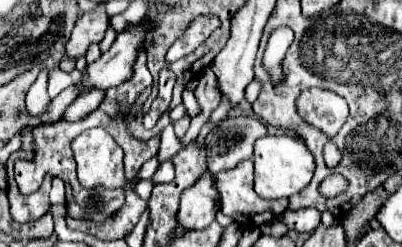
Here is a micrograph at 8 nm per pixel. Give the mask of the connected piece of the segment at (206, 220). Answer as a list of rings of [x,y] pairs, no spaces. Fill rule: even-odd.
[[[205,174],[197,184],[193,184],[191,188],[187,188],[187,192],[183,192],[177,220],[185,230],[201,230],[215,220],[217,210],[219,210],[219,194],[213,186],[213,176]]]

